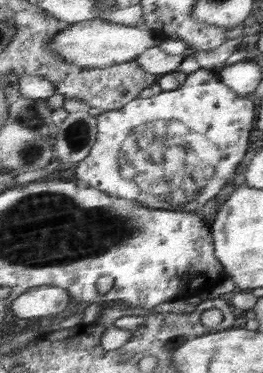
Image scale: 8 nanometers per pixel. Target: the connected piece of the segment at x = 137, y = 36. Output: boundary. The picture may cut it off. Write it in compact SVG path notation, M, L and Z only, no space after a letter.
M99 19L71 25L54 38L50 48L54 48L54 52L58 52L65 60L83 68L111 68L135 61L144 52L158 47L163 42L164 37L147 27L135 28L135 26L125 26L125 24L115 24L115 22Z

